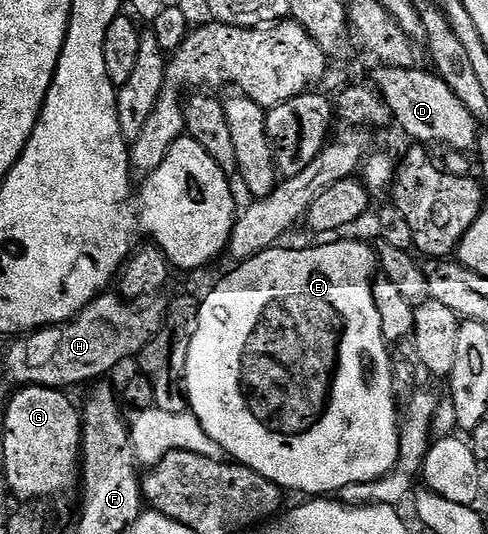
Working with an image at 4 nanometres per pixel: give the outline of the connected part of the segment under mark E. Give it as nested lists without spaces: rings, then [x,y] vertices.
[[[333,241],[330,245],[317,245],[314,249],[281,249],[282,247],[274,247],[265,249],[258,253],[256,257],[250,257],[248,261],[240,262],[236,266],[234,273],[229,273],[209,294],[206,295],[205,301],[199,304],[199,319],[195,327],[195,335],[191,335],[191,351],[187,351],[187,367],[185,368],[185,396],[187,398],[188,408],[199,419],[199,423],[203,427],[203,431],[207,431],[207,435],[211,435],[213,442],[219,446],[222,454],[228,455],[236,464],[245,465],[251,471],[255,471],[259,475],[263,475],[267,479],[271,479],[275,484],[280,485],[282,490],[289,491],[294,489],[297,493],[309,493],[305,495],[337,495],[341,490],[351,487],[352,485],[362,485],[363,483],[371,483],[377,481],[381,477],[386,477],[397,468],[398,460],[401,456],[401,434],[399,432],[399,413],[397,417],[397,397],[393,394],[395,390],[395,382],[393,372],[391,371],[391,363],[389,362],[390,346],[387,344],[383,335],[383,327],[379,323],[379,311],[375,311],[375,299],[373,298],[373,278],[375,270],[378,268],[378,261],[374,254],[374,250],[364,245],[361,241]]]

